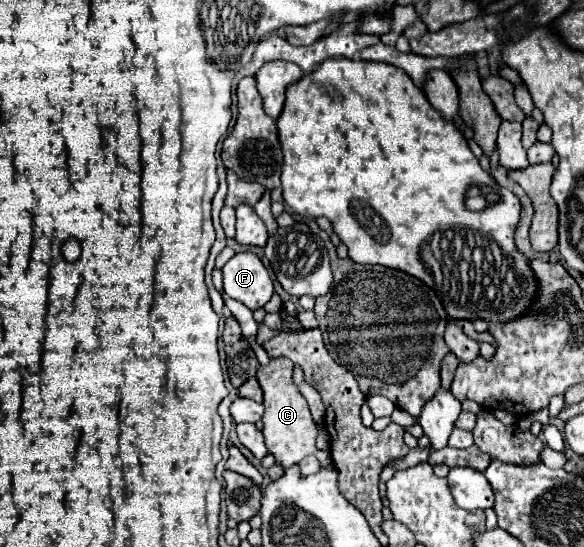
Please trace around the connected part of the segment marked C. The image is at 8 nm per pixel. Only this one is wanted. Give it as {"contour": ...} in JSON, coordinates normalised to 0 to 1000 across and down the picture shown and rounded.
{"contour":[[[469,653],[455,671],[442,675],[442,700],[452,715],[455,744],[455,755],[449,762],[452,773],[449,792],[455,803],[455,817],[473,835],[473,843],[483,846],[483,854],[500,854],[503,846],[514,846],[524,832],[541,832],[548,850],[558,854],[568,846],[565,828],[551,828],[548,821],[541,821],[541,795],[548,788],[548,777],[534,770],[527,737],[500,697],[500,671],[503,664],[493,660],[490,653]]]}

